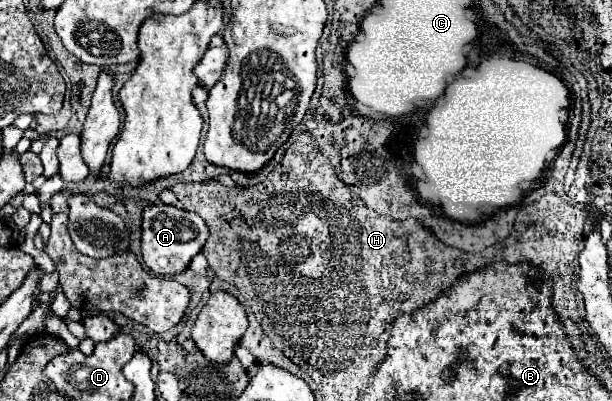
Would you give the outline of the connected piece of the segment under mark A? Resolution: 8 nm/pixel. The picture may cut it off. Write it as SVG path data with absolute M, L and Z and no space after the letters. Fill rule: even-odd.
M148 205L142 219L142 255L144 263L162 277L172 277L182 273L194 255L198 255L208 239L206 223L196 215L172 205Z

